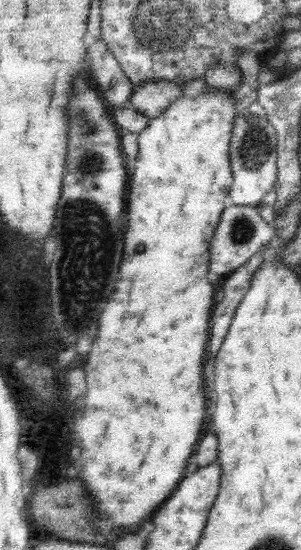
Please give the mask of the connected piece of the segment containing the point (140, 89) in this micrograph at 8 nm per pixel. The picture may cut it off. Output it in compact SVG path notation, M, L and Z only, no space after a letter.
M150 80L150 82L144 82L142 86L136 86L130 104L148 118L153 119L166 112L174 100L184 94L183 88L174 82Z

